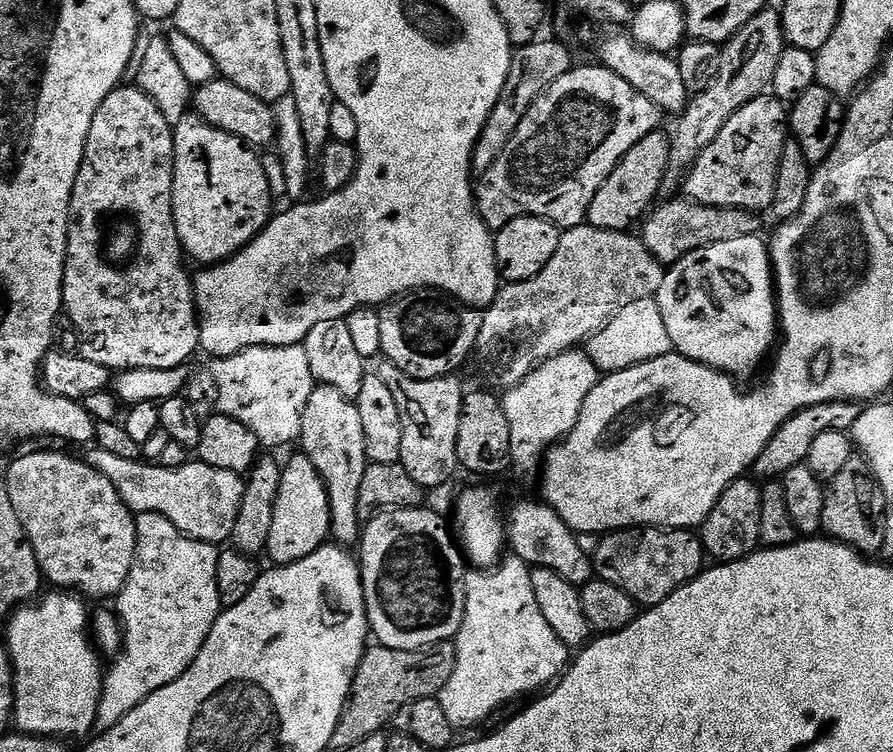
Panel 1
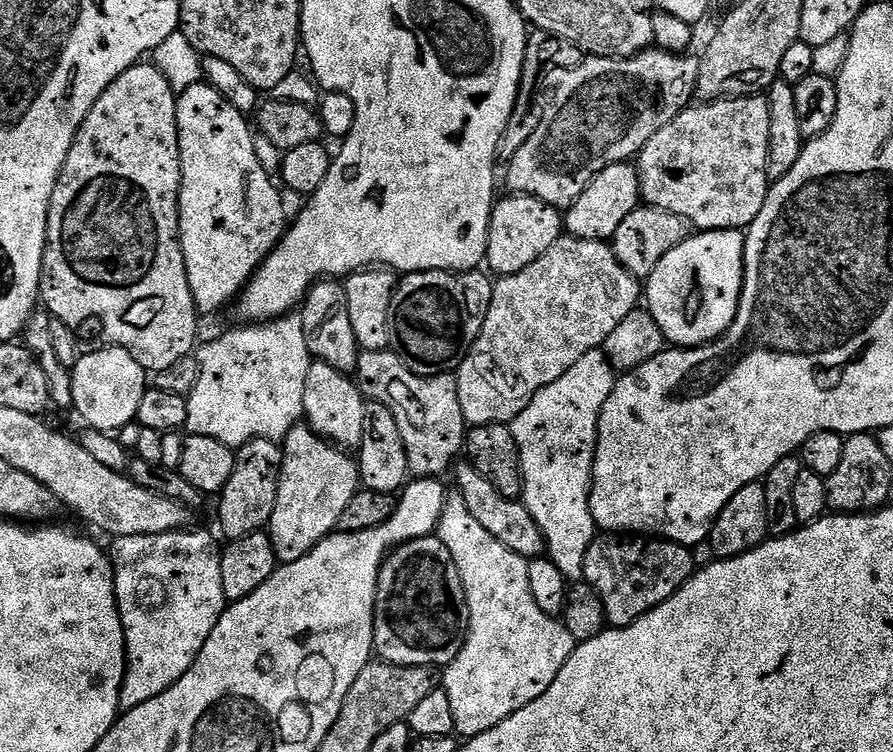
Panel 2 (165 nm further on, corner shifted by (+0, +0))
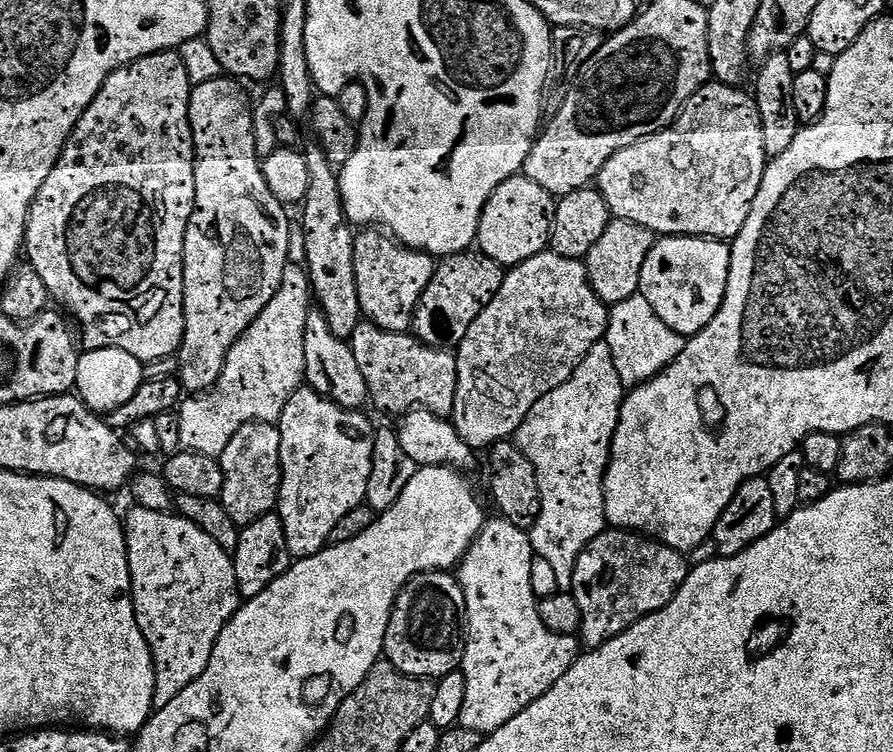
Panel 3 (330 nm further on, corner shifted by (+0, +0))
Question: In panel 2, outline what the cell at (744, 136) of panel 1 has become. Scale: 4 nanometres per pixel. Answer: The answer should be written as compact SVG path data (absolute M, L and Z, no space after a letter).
M760 94L700 102L679 112L638 153L640 195L650 208L678 214L693 229L747 229L768 197L770 106Z

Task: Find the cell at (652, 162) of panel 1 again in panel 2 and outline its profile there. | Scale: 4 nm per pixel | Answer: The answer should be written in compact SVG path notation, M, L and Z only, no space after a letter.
M632 162L611 164L592 179L590 186L586 186L586 190L582 190L575 204L567 209L563 217L564 232L583 240L611 241L618 226L622 226L622 222L626 222L626 218L630 218L633 210L641 207L641 204L640 174L637 165Z

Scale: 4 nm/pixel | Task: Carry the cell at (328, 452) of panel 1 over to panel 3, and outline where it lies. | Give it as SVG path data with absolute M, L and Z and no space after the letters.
M319 310L309 311L306 318L306 362L304 378L307 387L312 388L319 396L332 400L338 406L353 410L363 409L370 397L366 378L362 378L362 370L354 358L354 350L349 341L338 338L330 330L330 322L326 322L324 313Z

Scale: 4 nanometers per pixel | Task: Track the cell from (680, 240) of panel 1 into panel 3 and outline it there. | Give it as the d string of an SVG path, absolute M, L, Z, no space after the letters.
M613 219L606 226L606 234L598 238L594 250L590 250L586 258L592 289L603 304L613 306L625 303L628 298L639 293L642 266L656 241L657 237L646 230L646 226L638 226L634 222Z

